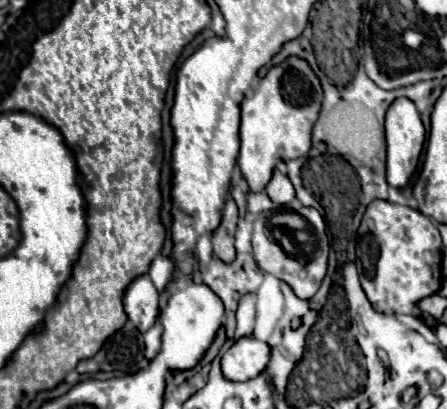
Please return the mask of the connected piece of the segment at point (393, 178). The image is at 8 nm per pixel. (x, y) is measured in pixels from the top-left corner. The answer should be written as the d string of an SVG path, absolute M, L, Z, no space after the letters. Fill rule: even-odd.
M408 98L394 100L386 112L386 152L388 152L386 180L392 188L402 190L410 182L412 174L418 168L424 138L426 138L426 132L424 132L424 126L422 126L422 120L420 120L420 114L418 114L414 102L410 102Z

